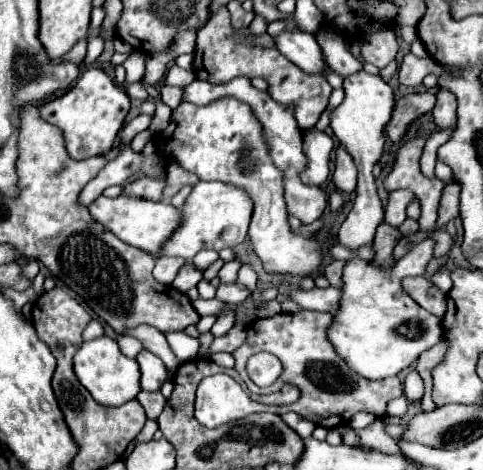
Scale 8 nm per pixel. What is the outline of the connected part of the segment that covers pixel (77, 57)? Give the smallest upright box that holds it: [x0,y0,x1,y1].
[64,39,88,63]

